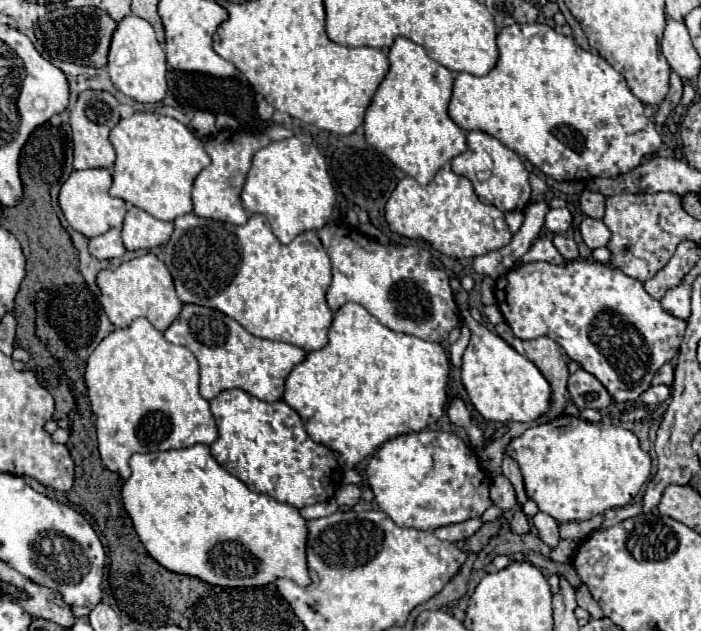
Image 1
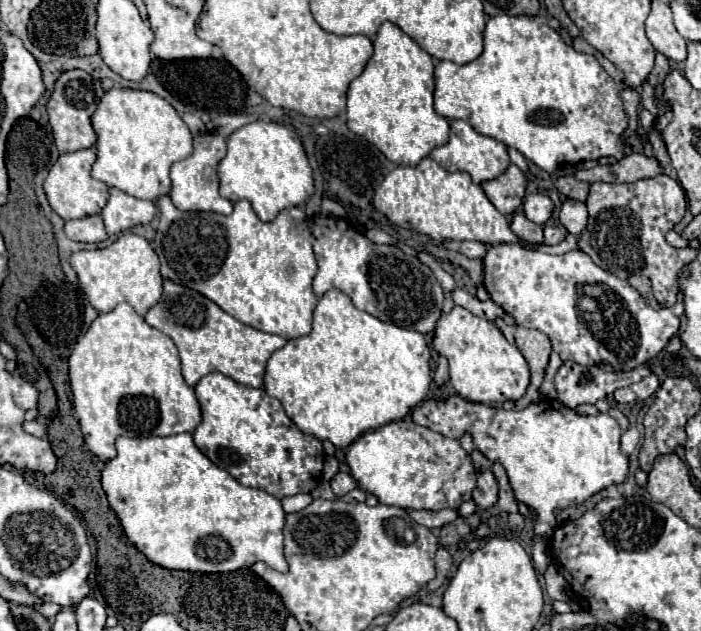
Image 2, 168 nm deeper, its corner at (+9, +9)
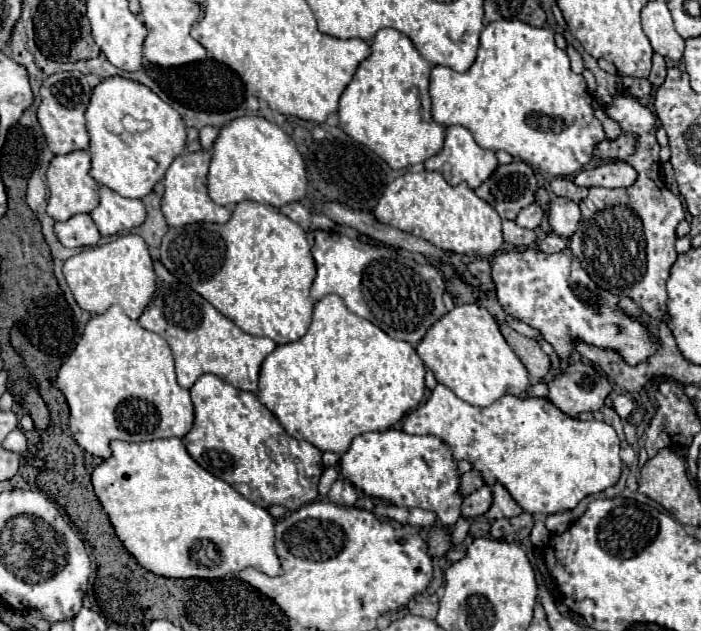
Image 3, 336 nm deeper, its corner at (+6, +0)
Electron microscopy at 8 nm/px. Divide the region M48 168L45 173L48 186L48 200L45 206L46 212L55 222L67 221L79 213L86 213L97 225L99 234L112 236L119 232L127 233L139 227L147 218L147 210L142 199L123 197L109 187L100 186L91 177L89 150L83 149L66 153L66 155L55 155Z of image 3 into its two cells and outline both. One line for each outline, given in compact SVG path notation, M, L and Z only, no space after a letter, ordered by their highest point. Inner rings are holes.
M83 149L66 153L66 155L55 155L51 159L47 169L46 184L48 186L48 200L46 212L55 222L63 222L77 216L79 213L91 213L97 207L99 201L100 184L91 177L91 154L89 150Z
M99 186L99 201L93 212L88 213L102 236L133 230L147 218L142 199L123 197L106 186Z

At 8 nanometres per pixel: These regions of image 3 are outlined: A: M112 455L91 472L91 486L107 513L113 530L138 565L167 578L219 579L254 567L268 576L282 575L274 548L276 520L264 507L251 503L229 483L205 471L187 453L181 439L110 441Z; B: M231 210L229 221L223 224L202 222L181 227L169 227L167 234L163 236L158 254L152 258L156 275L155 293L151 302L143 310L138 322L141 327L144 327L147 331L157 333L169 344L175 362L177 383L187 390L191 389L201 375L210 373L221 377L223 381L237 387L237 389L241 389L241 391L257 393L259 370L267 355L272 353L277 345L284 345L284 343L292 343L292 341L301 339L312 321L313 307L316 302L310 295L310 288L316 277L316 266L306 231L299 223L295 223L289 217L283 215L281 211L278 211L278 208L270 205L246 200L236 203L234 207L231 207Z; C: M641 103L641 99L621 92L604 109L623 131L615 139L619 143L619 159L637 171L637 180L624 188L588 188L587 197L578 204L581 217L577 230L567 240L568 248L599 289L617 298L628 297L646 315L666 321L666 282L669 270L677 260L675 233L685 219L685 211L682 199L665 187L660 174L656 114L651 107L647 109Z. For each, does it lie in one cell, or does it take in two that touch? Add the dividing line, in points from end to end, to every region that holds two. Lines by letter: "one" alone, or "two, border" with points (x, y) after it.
A: one
B: two, border (157, 256), (169, 271), (196, 290), (244, 332), (268, 336), (277, 344)
C: one

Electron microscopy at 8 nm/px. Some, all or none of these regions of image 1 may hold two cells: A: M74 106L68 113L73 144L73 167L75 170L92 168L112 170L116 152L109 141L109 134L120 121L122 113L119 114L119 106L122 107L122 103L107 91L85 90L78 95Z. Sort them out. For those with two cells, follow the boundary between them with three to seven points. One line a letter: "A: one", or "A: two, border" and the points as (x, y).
A: one

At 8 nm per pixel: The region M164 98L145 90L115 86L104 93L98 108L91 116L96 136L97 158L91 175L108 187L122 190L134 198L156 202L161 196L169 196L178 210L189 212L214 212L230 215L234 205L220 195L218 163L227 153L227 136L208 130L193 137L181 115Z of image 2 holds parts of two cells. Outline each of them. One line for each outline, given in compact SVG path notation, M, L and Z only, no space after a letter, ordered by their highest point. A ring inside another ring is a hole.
M117 86L106 91L91 116L98 136L93 178L140 200L156 202L161 196L169 196L171 165L194 151L193 134L176 112L168 101L153 92Z
M208 130L199 136L193 137L194 151L191 156L171 165L170 178L172 188L169 198L178 210L189 212L214 212L230 215L234 205L220 195L218 163L227 153L227 136L221 136L216 131Z

